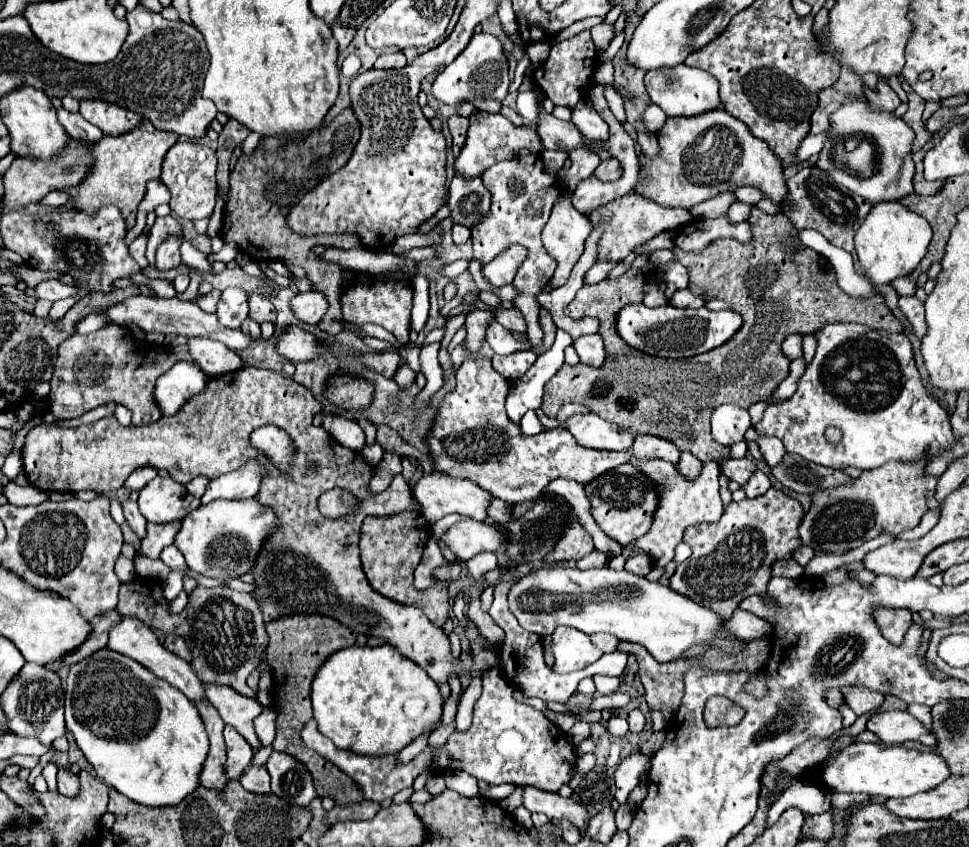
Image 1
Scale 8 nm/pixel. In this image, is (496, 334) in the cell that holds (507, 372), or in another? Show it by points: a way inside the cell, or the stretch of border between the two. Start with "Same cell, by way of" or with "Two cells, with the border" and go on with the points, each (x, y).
Two cells, with the border (495, 354), (506, 356), (512, 355), (513, 352), (531, 349)

